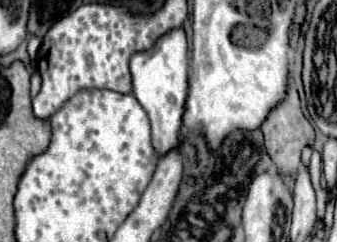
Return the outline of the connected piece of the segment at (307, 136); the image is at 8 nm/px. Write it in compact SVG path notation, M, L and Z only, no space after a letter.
M290 82L290 88L288 88L288 98L270 112L268 120L262 124L262 132L264 132L264 144L266 144L266 150L268 150L268 156L274 162L276 170L282 176L286 176L286 174L294 176L296 170L300 168L300 152L302 152L302 148L306 144L312 146L312 142L314 142L314 128L302 114L300 98L298 98L298 92L292 86L292 82Z

